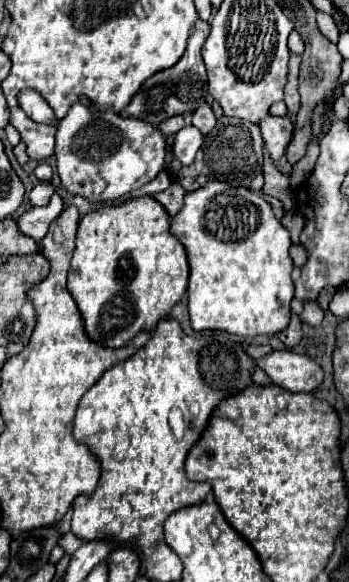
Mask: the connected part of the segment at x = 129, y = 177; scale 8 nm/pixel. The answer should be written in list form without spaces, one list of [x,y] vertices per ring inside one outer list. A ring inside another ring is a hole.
[[[75,103],[69,113],[57,121],[57,141],[55,141],[55,157],[57,157],[57,171],[61,183],[67,191],[81,195],[89,203],[103,203],[103,201],[117,201],[125,193],[131,193],[145,183],[149,183],[165,165],[165,149],[167,141],[165,135],[147,121],[133,119],[133,117],[105,117],[101,111],[93,111],[81,103]]]

